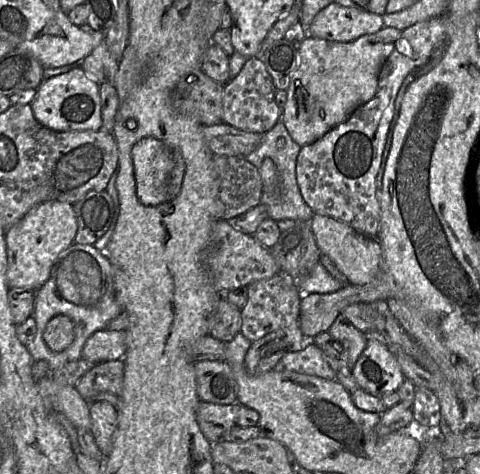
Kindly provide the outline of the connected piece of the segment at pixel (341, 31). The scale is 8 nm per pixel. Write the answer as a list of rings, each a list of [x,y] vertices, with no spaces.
[[[332,3],[322,9],[306,29],[306,38],[352,42],[384,28],[383,15]]]

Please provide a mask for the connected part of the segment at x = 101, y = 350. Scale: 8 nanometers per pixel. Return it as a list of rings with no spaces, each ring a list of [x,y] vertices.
[[[101,330],[87,339],[81,359],[98,364],[106,361],[123,360],[126,352],[125,331]]]

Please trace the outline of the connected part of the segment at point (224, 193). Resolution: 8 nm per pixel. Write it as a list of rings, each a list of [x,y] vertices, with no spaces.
[[[212,155],[221,218],[233,219],[261,202],[258,169],[242,156]]]

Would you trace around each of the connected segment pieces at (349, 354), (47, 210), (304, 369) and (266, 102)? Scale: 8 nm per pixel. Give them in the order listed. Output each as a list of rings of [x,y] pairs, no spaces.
[[[340,313],[328,332],[343,345],[339,359],[351,369],[367,345],[367,336]]]
[[[47,201],[32,208],[5,233],[7,247],[7,279],[10,288],[37,291],[49,279],[58,255],[74,243],[77,219],[72,204]]]
[[[309,343],[303,350],[291,352],[281,358],[285,370],[317,376],[323,379],[335,379],[326,355],[315,344]]]
[[[259,58],[247,60],[238,75],[224,84],[222,94],[222,122],[248,132],[264,134],[281,118],[282,110],[275,101],[272,78]]]

